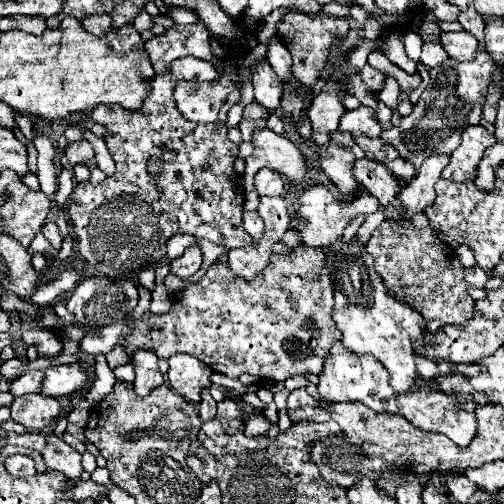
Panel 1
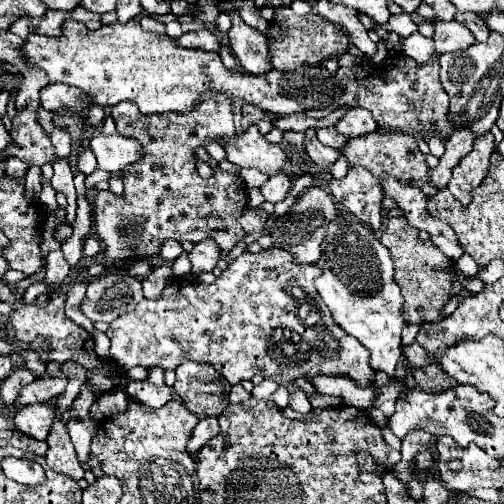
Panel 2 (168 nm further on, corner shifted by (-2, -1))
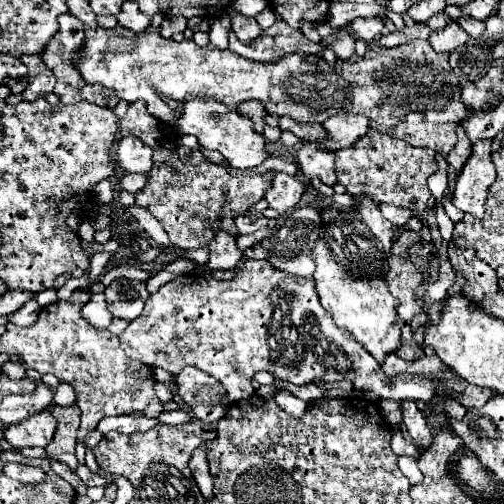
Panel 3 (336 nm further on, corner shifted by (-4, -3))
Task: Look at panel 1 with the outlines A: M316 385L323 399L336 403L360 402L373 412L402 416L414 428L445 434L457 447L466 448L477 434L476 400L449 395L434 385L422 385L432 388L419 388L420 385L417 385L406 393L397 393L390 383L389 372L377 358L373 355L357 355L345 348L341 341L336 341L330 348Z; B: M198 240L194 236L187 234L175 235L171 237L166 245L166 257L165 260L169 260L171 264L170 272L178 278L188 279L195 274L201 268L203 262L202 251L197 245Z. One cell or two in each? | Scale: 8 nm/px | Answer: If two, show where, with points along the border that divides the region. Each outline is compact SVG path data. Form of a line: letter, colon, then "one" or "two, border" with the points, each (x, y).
A: one
B: two, border (196, 245), (189, 245), (180, 255), (169, 260)

